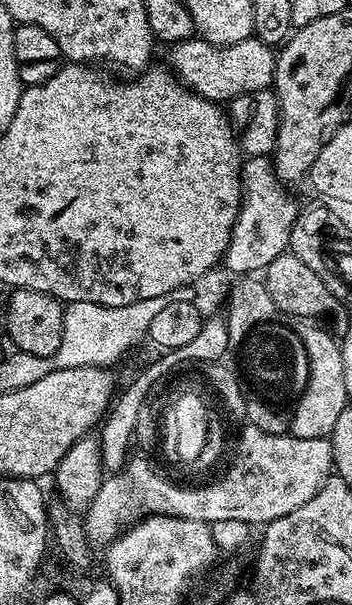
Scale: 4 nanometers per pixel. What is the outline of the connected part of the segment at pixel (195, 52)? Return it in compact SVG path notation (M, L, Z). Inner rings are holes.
M192 38L170 45L171 64L176 76L206 100L229 102L234 96L271 88L277 52L266 40L242 40L236 44L210 44L202 38Z

